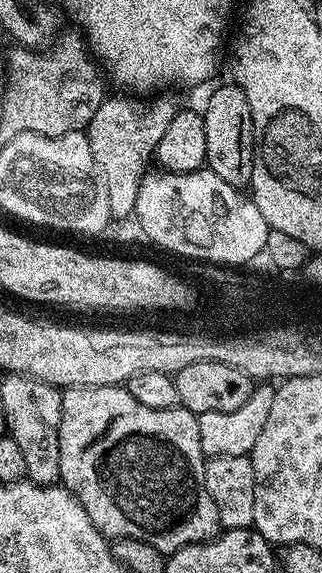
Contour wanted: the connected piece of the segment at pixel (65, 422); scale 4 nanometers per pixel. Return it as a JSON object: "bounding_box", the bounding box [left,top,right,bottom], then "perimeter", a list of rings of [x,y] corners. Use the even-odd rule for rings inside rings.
{"bounding_box":[59,386,222,556],"perimeter":[[[127,386],[115,387],[69,387],[64,391],[62,401],[62,425],[60,426],[60,469],[59,482],[67,487],[68,492],[78,500],[82,509],[90,517],[94,529],[98,529],[101,535],[109,541],[122,538],[134,538],[145,542],[161,551],[165,556],[173,555],[178,549],[182,549],[191,543],[205,543],[208,539],[215,539],[222,528],[218,509],[214,509],[214,501],[210,501],[210,493],[206,493],[204,484],[204,464],[206,456],[202,453],[202,447],[198,441],[198,421],[193,411],[188,411],[179,405],[170,409],[150,409],[146,405],[134,401],[134,397],[128,391]]]}

